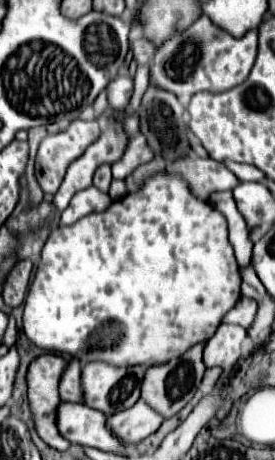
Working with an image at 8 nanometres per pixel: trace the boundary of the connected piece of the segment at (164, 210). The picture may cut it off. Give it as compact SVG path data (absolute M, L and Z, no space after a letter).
M166 170L156 172L148 176L132 194L126 194L124 198L112 202L112 206L104 212L92 212L84 218L80 218L72 226L58 226L50 238L46 240L42 248L42 260L36 268L34 282L28 290L26 304L24 304L24 334L44 350L54 352L66 352L74 358L78 358L82 364L90 360L102 360L110 362L114 366L154 366L158 362L168 362L170 358L178 358L178 354L184 354L194 342L206 342L218 328L222 316L240 300L240 274L238 274L238 262L234 256L234 250L228 242L228 230L226 230L226 218L204 200L198 200L188 182L182 174L168 174Z

